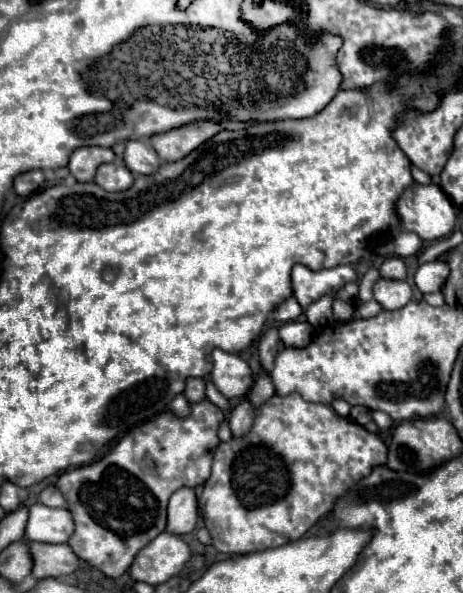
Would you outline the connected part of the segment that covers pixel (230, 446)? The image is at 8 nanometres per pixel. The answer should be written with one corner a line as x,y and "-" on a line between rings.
290,393
286,397
278,397
278,395
272,395
264,405
260,405
256,409
256,417
254,417
254,425
252,429
242,435
242,437
232,437
230,441
226,443
220,443
214,451
214,463
212,463
212,475
210,479
204,483
204,491
200,495
200,509
206,517
206,521
212,525
210,529
214,531
212,535
212,545
222,551
222,553
254,553
254,551
264,551
264,549
272,549
272,547
280,547
280,545
286,545
290,541
296,541
300,537
304,537
304,533
320,519
324,517
334,501
346,491
350,489
350,485
358,479
362,479
366,473
370,473
372,467
376,465
386,465
386,445
382,441
382,437
378,433
370,433
366,427
346,419
346,417
340,417
332,405
320,405
320,403
308,403
304,401
298,393

